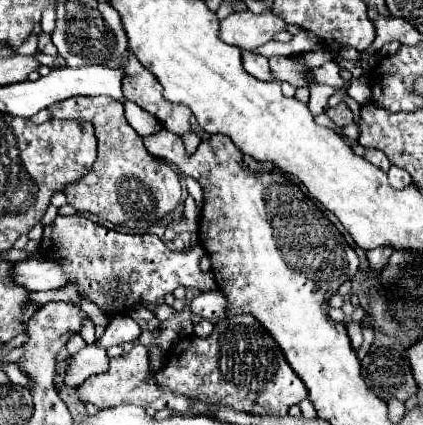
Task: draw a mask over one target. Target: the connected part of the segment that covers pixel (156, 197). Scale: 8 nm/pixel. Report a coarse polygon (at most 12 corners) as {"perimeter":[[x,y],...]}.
{"perimeter":[[72,97],[54,119],[94,125],[94,167],[64,189],[78,213],[146,231],[180,203],[110,97]]}

